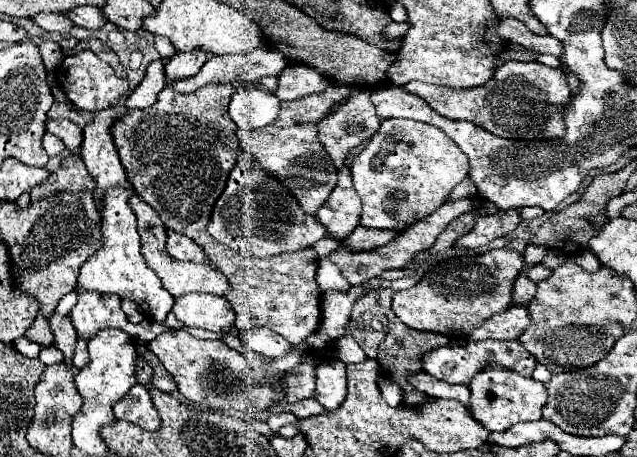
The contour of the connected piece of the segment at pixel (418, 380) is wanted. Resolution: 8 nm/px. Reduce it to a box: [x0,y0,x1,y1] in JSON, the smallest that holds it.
[410,371,470,409]

